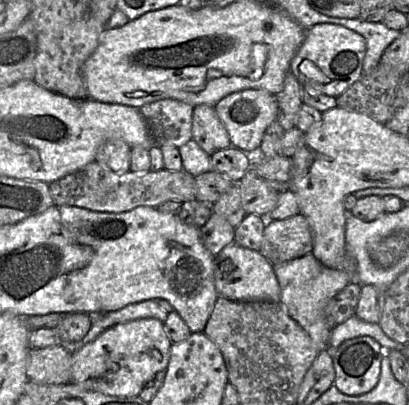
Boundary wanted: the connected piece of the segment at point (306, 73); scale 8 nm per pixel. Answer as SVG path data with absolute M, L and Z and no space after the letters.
M320 23L306 30L306 36L291 60L290 71L302 85L337 98L363 75L366 41L344 26Z

